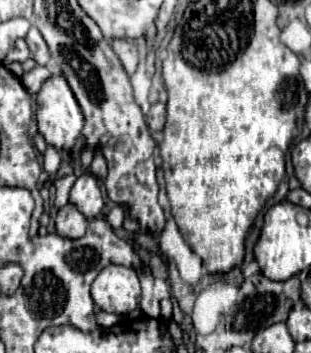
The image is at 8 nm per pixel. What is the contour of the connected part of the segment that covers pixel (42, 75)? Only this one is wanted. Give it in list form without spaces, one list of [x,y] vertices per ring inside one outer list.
[[[36,66],[32,68],[30,72],[24,72],[22,74],[22,84],[28,88],[30,94],[36,94],[40,90],[40,86],[52,76],[52,70],[48,66]]]

